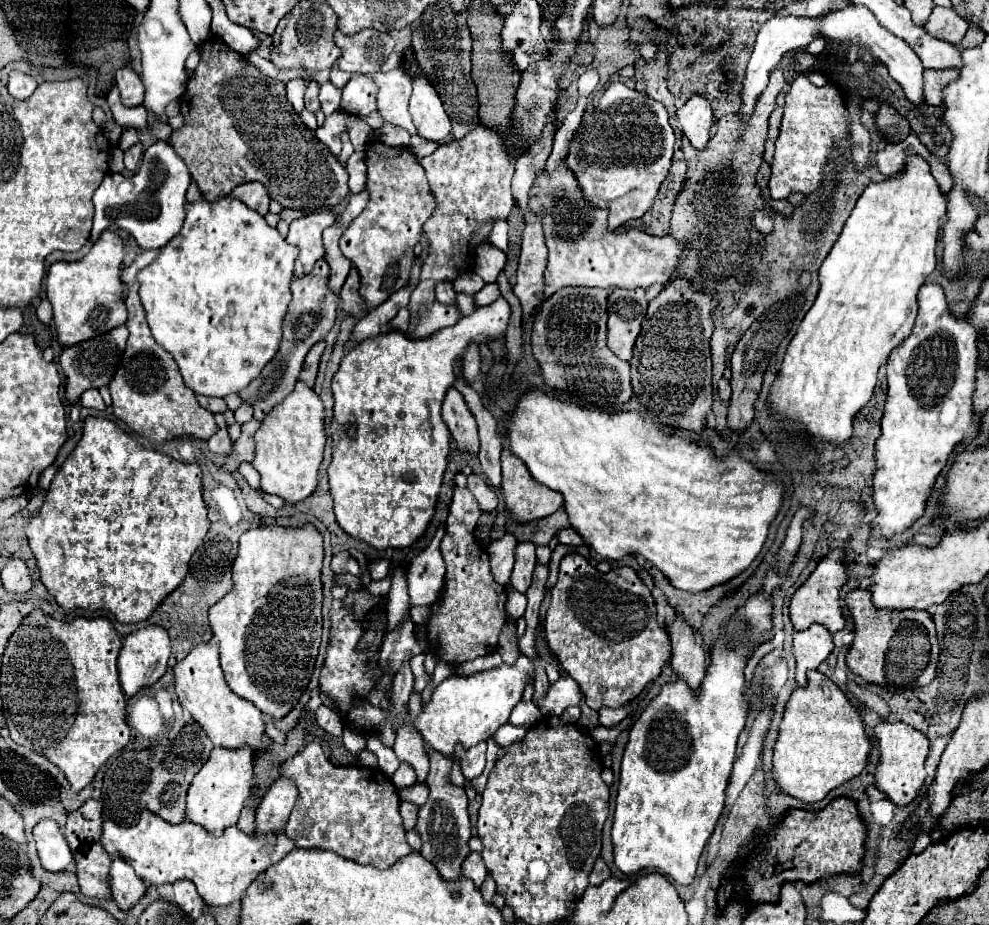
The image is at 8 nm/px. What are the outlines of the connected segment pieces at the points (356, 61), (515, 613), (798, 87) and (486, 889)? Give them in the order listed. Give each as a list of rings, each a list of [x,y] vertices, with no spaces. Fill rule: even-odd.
[[[364,29],[356,35],[344,35],[336,31],[334,43],[342,51],[338,67],[348,73],[380,71],[382,63],[394,49],[394,39],[378,29]]]
[[[508,587],[508,601],[506,601],[506,611],[508,611],[508,617],[510,619],[520,619],[524,615],[524,609],[526,609],[526,595],[524,593],[518,593],[514,591],[512,587]]]
[[[798,75],[790,91],[786,93],[784,117],[780,125],[780,135],[776,141],[776,153],[772,163],[770,195],[772,199],[786,199],[792,191],[808,193],[818,189],[824,165],[828,161],[828,149],[832,143],[840,141],[848,131],[848,115],[842,95],[834,85],[816,87],[806,75]]]
[[[488,875],[488,877],[486,877],[486,881],[482,883],[480,893],[482,893],[484,901],[488,901],[490,905],[494,905],[494,903],[492,903],[492,899],[494,899],[494,895],[496,895],[496,885],[494,885],[494,881],[492,881],[492,877],[490,877],[490,875]]]

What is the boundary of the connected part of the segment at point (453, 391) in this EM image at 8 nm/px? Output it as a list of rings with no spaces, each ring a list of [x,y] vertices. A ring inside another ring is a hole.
[[[450,387],[446,391],[444,403],[442,403],[442,419],[448,425],[454,441],[460,445],[460,449],[478,453],[476,419],[472,417],[468,405],[464,403],[462,393],[456,387]]]

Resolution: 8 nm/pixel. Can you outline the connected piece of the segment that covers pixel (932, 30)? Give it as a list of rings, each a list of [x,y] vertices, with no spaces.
[[[934,7],[924,29],[936,39],[942,39],[942,41],[948,41],[948,43],[960,43],[962,37],[966,35],[968,23],[958,13],[954,13],[954,9]]]

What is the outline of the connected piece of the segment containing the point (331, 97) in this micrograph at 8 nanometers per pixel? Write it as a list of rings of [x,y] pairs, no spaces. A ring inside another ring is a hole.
[[[330,81],[324,83],[324,85],[320,85],[320,105],[322,105],[322,113],[326,117],[332,115],[334,111],[338,111],[340,97],[342,97],[342,91],[336,89]]]

